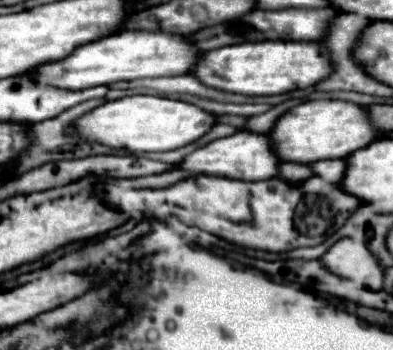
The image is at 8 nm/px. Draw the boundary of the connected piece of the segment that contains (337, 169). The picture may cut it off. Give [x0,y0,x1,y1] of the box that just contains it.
[308,159,346,181]

